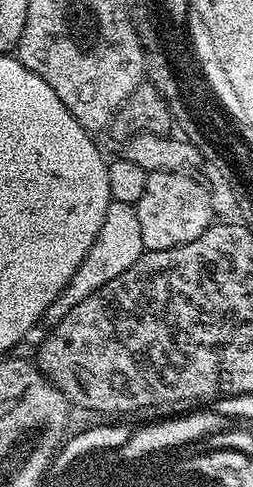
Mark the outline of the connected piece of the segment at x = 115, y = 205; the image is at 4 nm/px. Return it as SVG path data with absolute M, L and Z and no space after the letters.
M112 201L110 208L105 212L105 224L101 224L101 232L97 232L97 240L93 240L93 248L89 248L85 260L81 262L81 268L73 272L73 280L69 280L61 296L57 296L53 304L49 304L49 308L43 314L43 322L48 327L53 327L61 320L65 320L65 316L69 316L69 312L73 312L73 308L77 308L77 304L85 300L85 296L93 296L97 288L121 276L121 272L125 272L125 268L132 266L143 255L143 252L141 223L137 221L134 206Z

